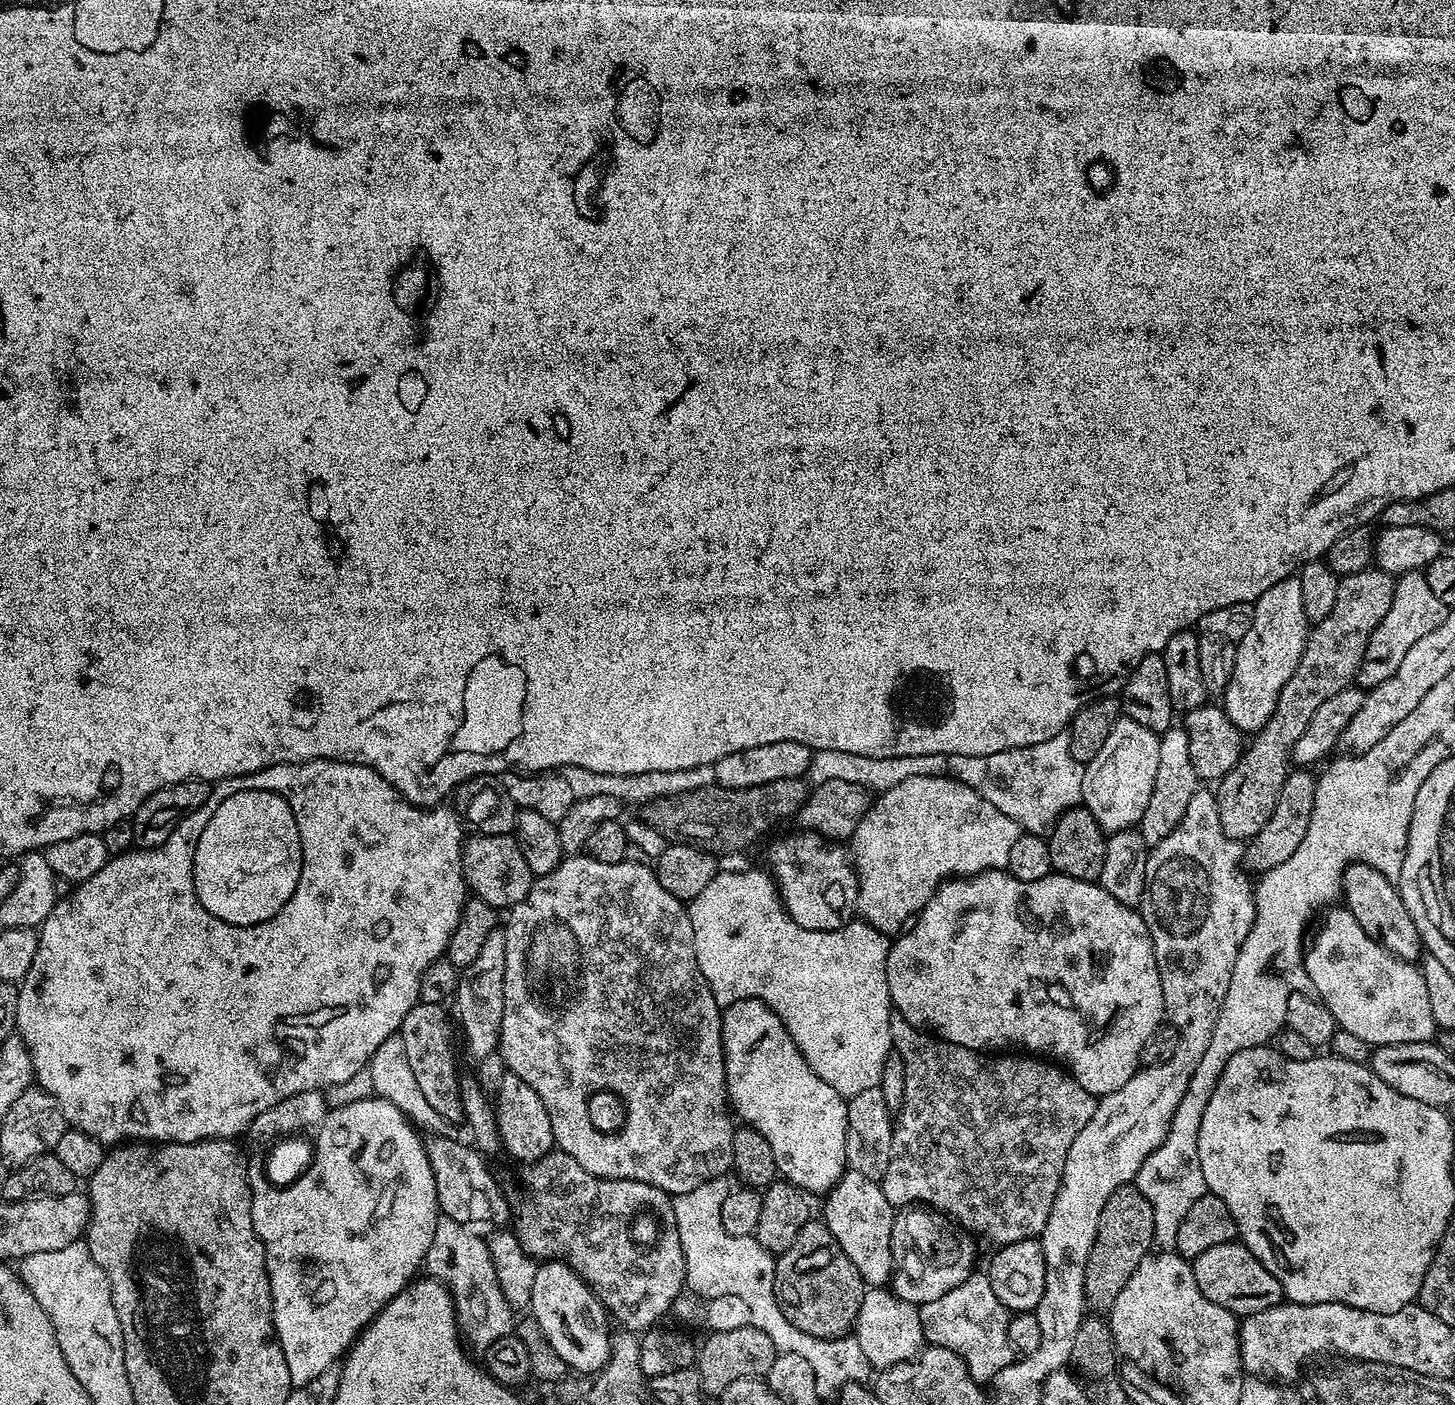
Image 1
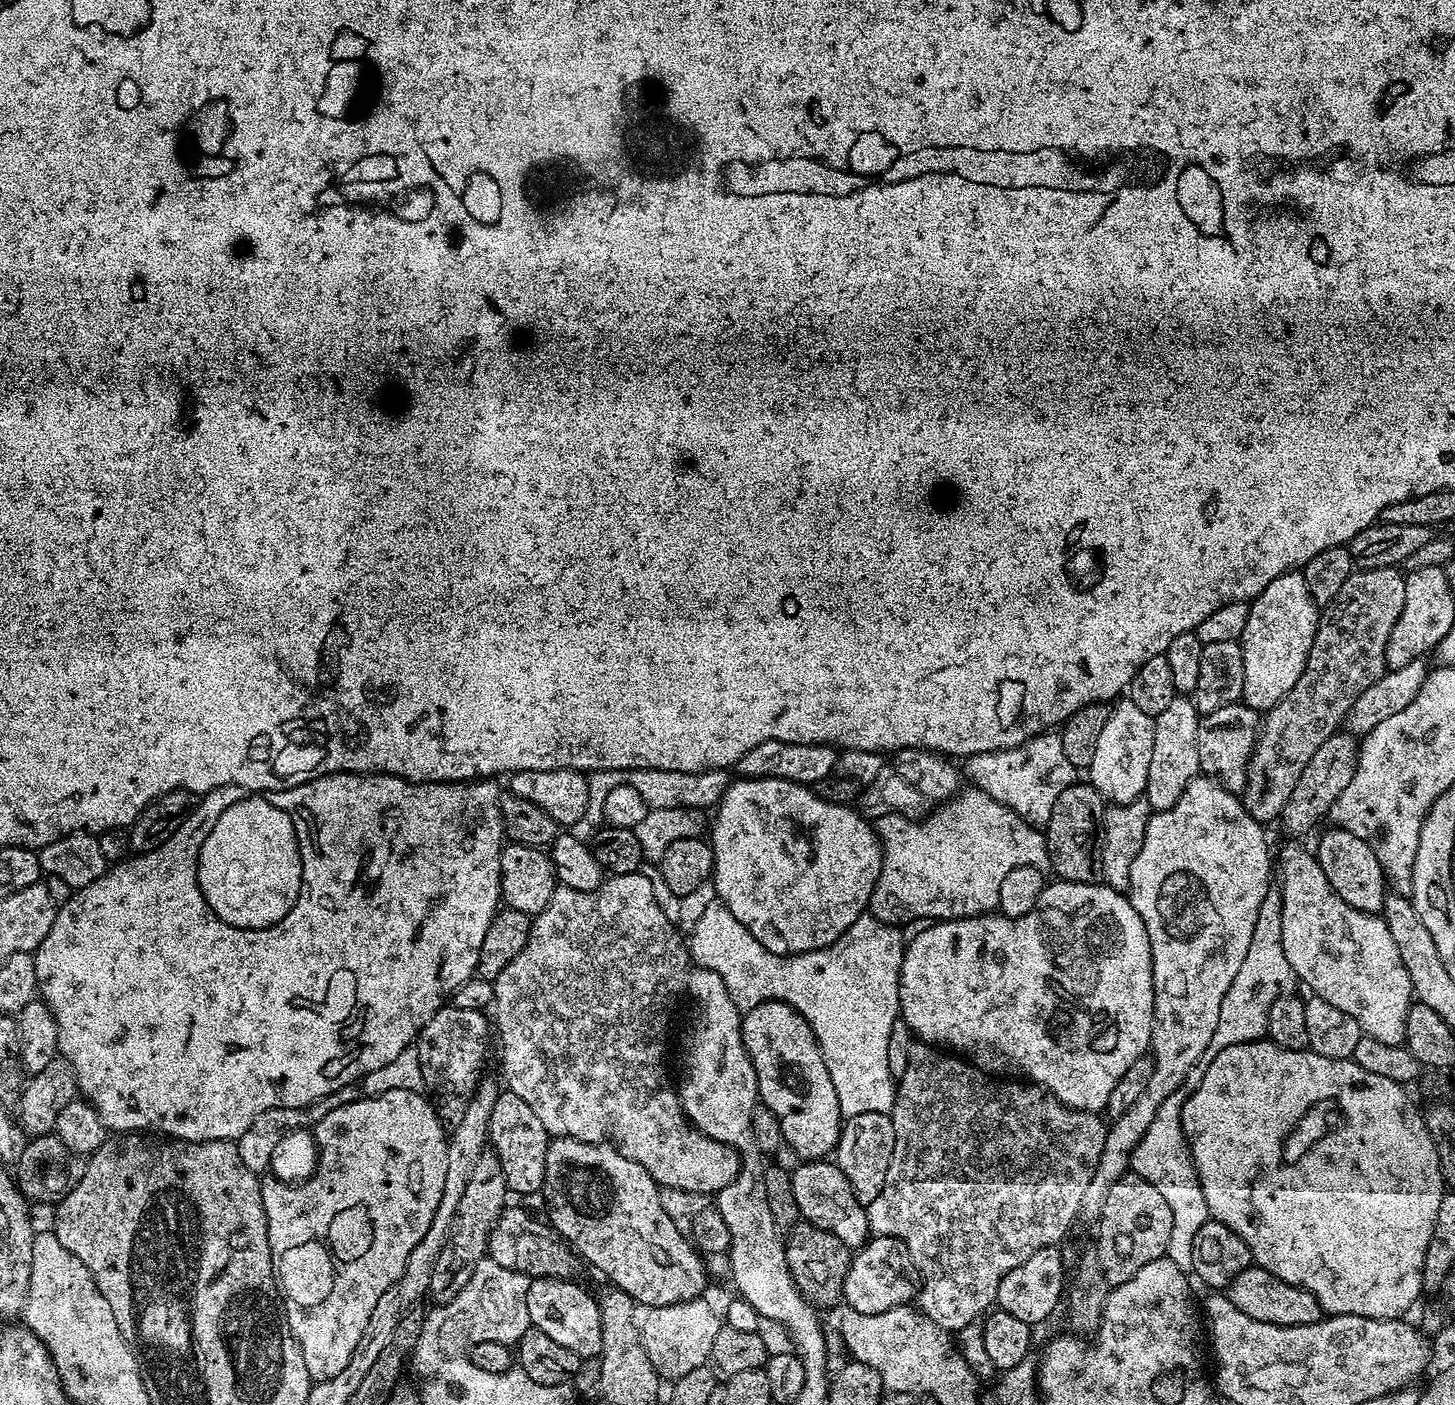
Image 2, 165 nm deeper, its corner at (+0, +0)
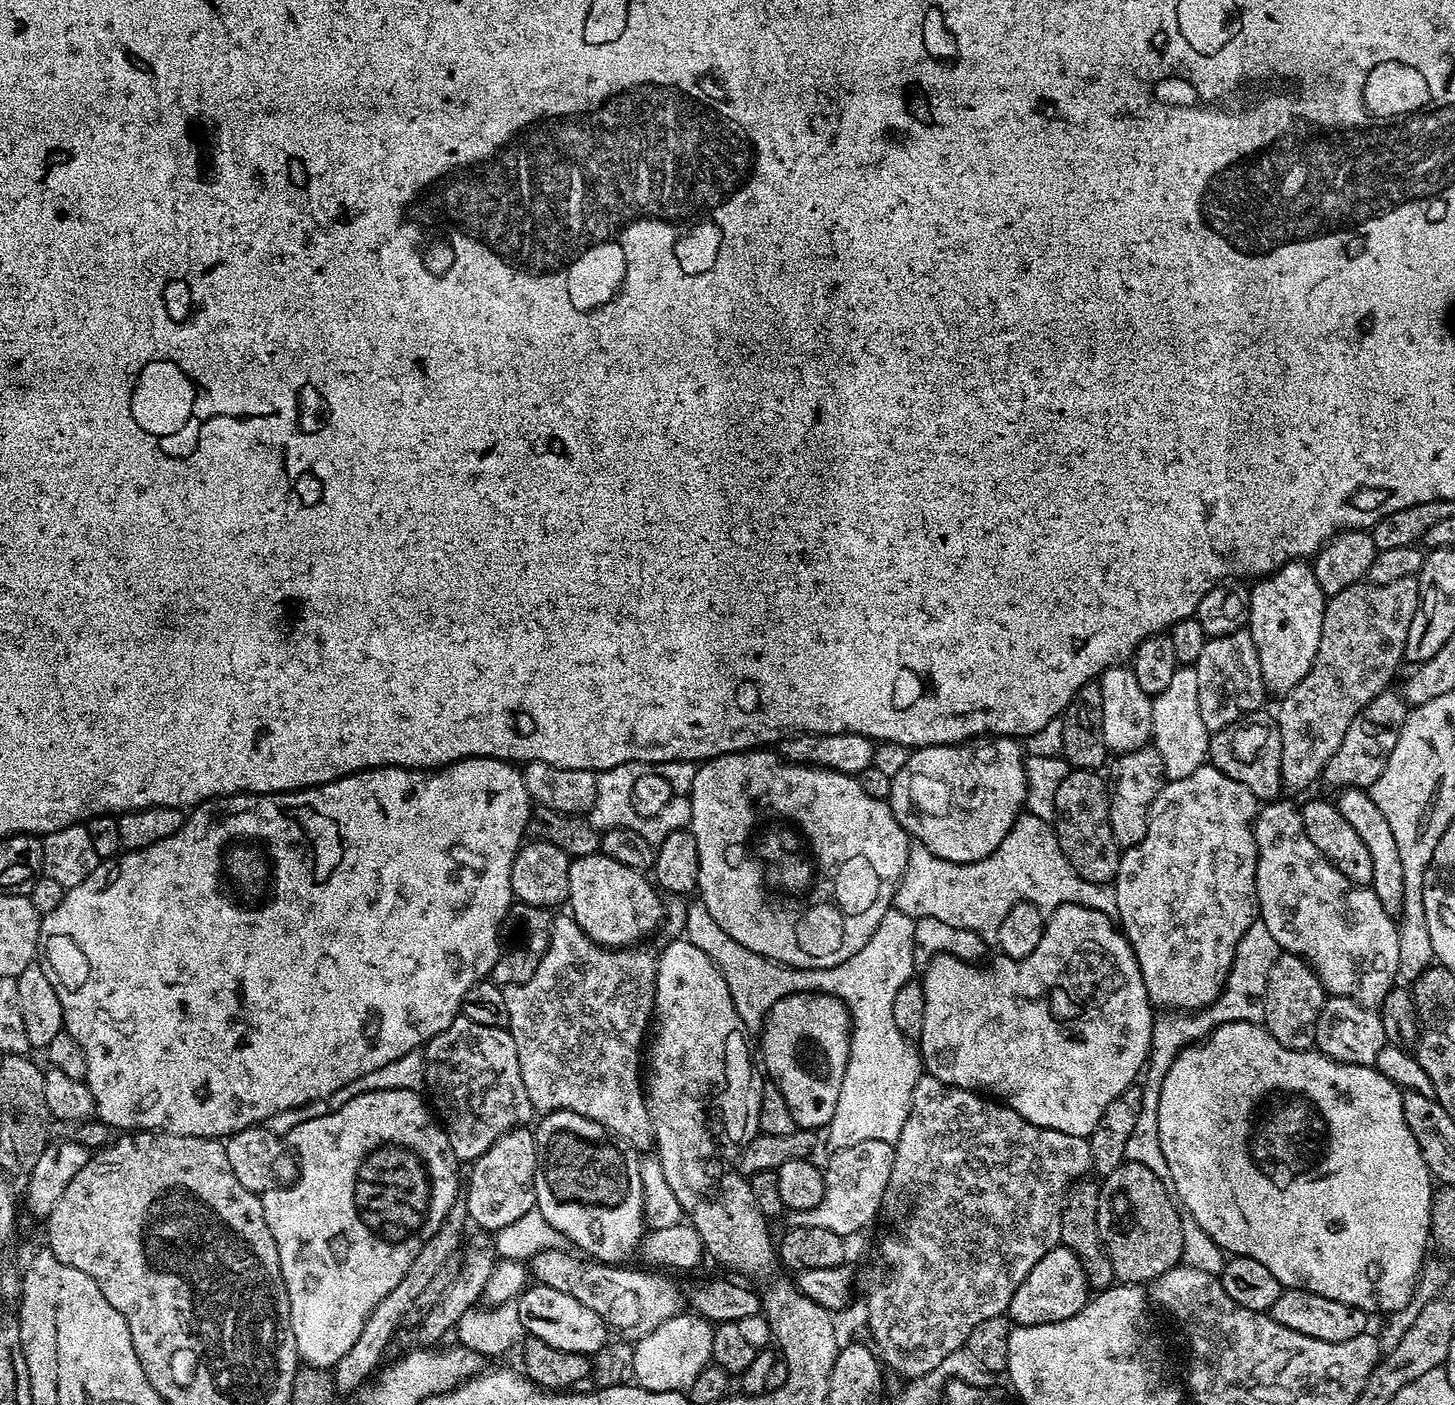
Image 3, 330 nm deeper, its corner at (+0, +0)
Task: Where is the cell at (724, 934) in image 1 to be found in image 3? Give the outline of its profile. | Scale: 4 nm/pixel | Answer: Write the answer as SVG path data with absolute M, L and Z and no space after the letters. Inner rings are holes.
M702 902L689 903L683 935L702 954L706 954L718 966L722 978L726 978L726 986L730 990L730 998L734 998L734 1010L738 1010L738 1018L742 1018L745 1029L763 1029L766 1014L782 998L799 992L825 992L828 996L836 996L848 1008L848 1018L852 1021L852 1037L850 1038L850 1054L846 1074L842 1078L842 1090L838 1094L838 1106L834 1110L834 1118L828 1123L826 1135L833 1149L846 1146L858 1146L858 1142L886 1142L895 1145L902 1134L902 1126L906 1126L906 1118L910 1114L910 1098L914 1098L914 1086L918 1086L922 1075L920 1053L898 1030L894 1022L894 998L898 990L913 979L918 965L915 962L915 924L910 914L902 914L895 906L882 914L882 922L878 922L878 930L870 934L870 942L858 950L858 954L850 954L846 962L838 962L838 966L829 968L788 968L773 960L767 960L762 954L754 954L754 950L746 950L742 942L734 942L718 922L714 922L710 910Z

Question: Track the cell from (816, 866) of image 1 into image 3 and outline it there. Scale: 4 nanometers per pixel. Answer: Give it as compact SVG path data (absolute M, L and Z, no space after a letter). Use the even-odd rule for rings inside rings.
M772 750L731 752L725 756L716 756L713 760L705 760L697 767L690 799L690 830L698 842L696 886L699 899L706 906L706 910L710 910L714 922L718 922L718 926L722 926L722 930L726 930L726 934L730 934L734 942L742 942L746 950L754 950L754 954L762 954L767 960L785 964L788 968L838 966L838 962L846 962L850 954L858 954L858 950L862 950L862 946L870 942L870 934L878 930L882 914L886 914L886 910L893 907L896 887L900 885L900 879L906 870L910 837L894 818L888 801L870 798L870 794L862 790L857 777L847 776L829 768L811 768L809 764L791 764L789 760Z

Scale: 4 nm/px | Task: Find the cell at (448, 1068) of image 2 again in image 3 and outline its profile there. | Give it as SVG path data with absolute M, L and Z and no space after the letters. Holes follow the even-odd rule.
M461 1014L454 1022L450 1022L450 1026L446 1026L446 1030L442 1030L433 1040L428 1041L423 1053L426 1062L426 1092L435 1115L448 1135L450 1150L455 1154L457 1161L474 1161L486 1154L486 1150L490 1150L490 1146L494 1146L494 1142L498 1142L502 1134L514 1127L533 1123L531 1120L532 1116L534 1117L534 1109L530 1102L530 1094L526 1092L526 1082L522 1082L518 1046L514 1046L514 1038L507 1028L481 1026L479 1022Z

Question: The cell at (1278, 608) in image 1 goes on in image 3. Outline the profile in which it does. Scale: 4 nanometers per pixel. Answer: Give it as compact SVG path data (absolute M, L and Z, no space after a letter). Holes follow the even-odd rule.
M1303 559L1283 564L1271 576L1257 579L1251 585L1250 614L1246 631L1254 638L1262 678L1277 694L1289 692L1310 670L1322 638L1322 618L1326 597L1314 578L1311 563Z

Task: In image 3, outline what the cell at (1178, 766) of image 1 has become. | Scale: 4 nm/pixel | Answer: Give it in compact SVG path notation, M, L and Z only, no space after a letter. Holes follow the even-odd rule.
M1177 666L1170 678L1170 686L1162 690L1162 694L1152 697L1152 738L1151 747L1162 754L1164 775L1168 780L1186 778L1186 774L1194 774L1208 760L1208 738L1206 722L1202 722L1202 714L1198 710L1198 670L1195 666Z

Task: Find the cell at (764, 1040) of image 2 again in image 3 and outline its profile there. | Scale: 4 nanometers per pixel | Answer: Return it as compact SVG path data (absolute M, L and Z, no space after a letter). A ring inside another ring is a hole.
M825 992L790 994L774 1002L774 1006L766 1014L759 1036L760 1052L764 1055L764 1064L768 1067L769 1074L772 1075L769 1076L771 1083L782 1090L782 1096L790 1106L790 1114L794 1114L797 1129L827 1129L838 1106L838 1094L842 1090L842 1078L846 1074L850 1054L852 1021L848 1018L847 1006L838 997L828 996Z

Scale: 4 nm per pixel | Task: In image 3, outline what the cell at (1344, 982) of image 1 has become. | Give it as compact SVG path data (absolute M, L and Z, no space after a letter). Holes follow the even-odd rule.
M1285 798L1265 803L1256 813L1252 833L1256 839L1256 893L1260 903L1259 919L1274 934L1274 942L1285 953L1301 956L1312 965L1328 996L1350 998L1367 1008L1379 1009L1386 994L1397 983L1400 930L1397 921L1382 908L1371 887L1357 886L1347 880L1306 838L1300 808Z

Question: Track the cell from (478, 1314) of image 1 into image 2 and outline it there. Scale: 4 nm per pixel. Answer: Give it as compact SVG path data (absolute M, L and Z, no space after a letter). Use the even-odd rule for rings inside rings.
M485 1256L475 1264L470 1282L448 1303L435 1305L425 1313L418 1342L430 1350L442 1352L440 1360L462 1360L479 1342L502 1342L509 1346L520 1343L522 1335L531 1327L526 1297L531 1277L508 1270Z

